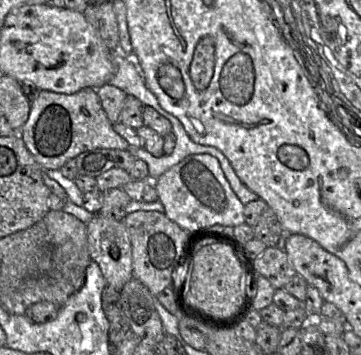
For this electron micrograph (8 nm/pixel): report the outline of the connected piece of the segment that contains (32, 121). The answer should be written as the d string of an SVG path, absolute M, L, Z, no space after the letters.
M84 88L74 94L62 94L50 91L40 91L31 103L27 121L18 132L25 146L36 162L46 170L60 170L69 160L75 159L79 154L95 149L128 150L129 143L117 134L113 124L108 120L98 97L97 89Z

